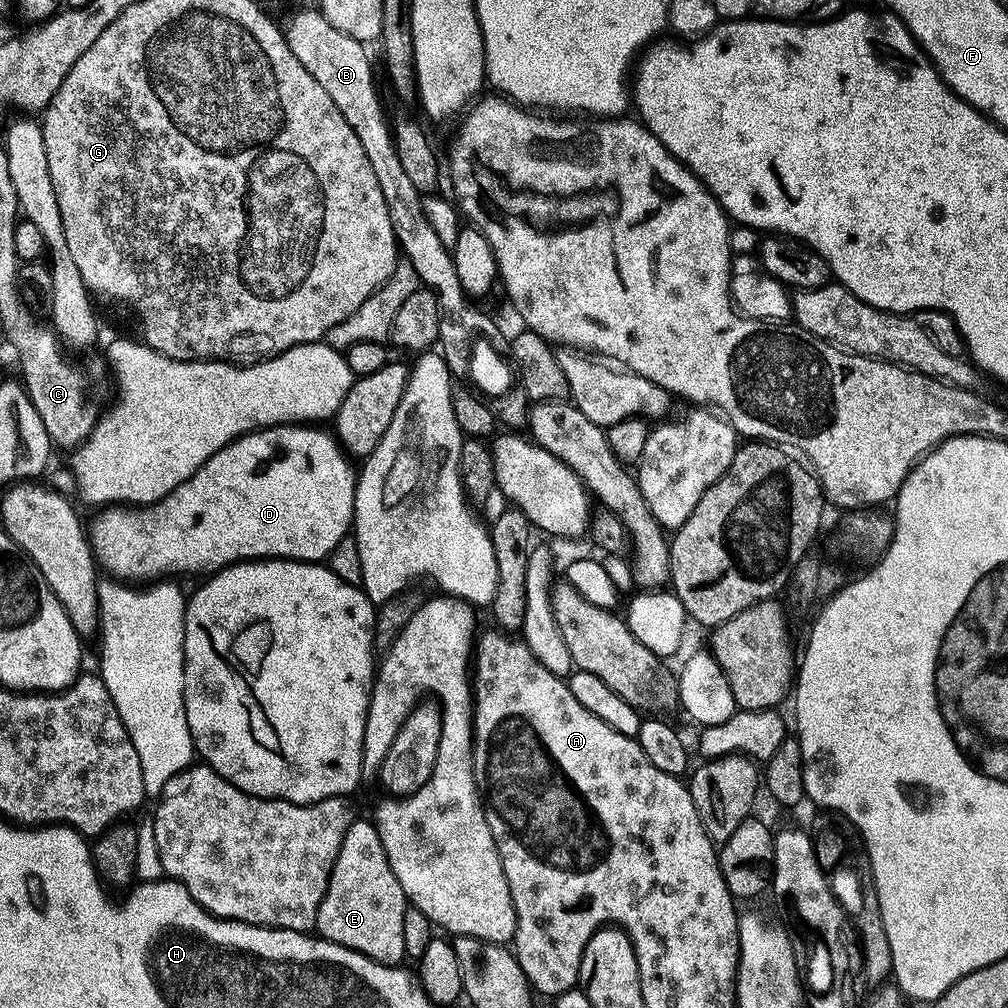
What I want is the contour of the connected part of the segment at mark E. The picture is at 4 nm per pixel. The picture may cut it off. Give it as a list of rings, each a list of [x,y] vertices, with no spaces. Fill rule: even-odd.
[[[357,819],[350,826],[350,830],[346,834],[346,838],[342,842],[342,850],[338,854],[338,862],[334,866],[332,871],[332,877],[330,878],[330,886],[328,887],[328,893],[326,898],[322,902],[322,906],[318,910],[318,918],[316,919],[315,931],[319,933],[323,939],[328,940],[331,944],[337,944],[343,948],[348,948],[352,952],[362,954],[366,958],[370,958],[376,964],[387,964],[389,966],[400,966],[405,962],[404,955],[408,952],[408,936],[404,933],[404,923],[408,920],[408,912],[410,913],[410,905],[408,903],[408,895],[402,890],[402,882],[398,882],[398,878],[394,875],[394,870],[390,866],[390,858],[386,854],[386,846],[382,846],[382,838],[380,837],[380,831],[375,826],[375,823],[369,822],[368,824],[364,820]]]

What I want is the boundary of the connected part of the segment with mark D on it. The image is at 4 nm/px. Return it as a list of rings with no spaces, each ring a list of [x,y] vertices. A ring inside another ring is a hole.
[[[283,424],[280,428],[266,428],[262,432],[251,432],[241,440],[236,440],[230,446],[226,446],[198,474],[194,474],[178,490],[174,490],[165,500],[159,500],[157,504],[147,506],[112,506],[90,524],[90,539],[92,550],[96,553],[97,561],[109,572],[109,577],[120,582],[140,582],[136,580],[148,580],[144,582],[156,582],[161,578],[180,578],[189,572],[192,576],[200,576],[203,572],[215,574],[232,567],[234,564],[245,562],[259,562],[261,560],[298,560],[301,562],[324,562],[332,555],[332,552],[349,539],[354,528],[356,518],[356,481],[357,469],[352,469],[353,461],[347,452],[340,447],[339,440],[331,431],[323,432],[320,426],[301,426],[299,424]]]

